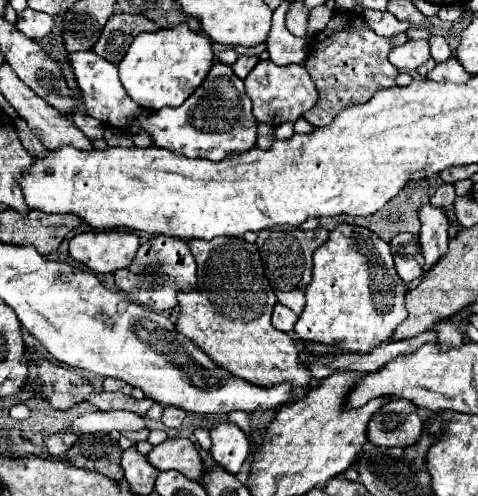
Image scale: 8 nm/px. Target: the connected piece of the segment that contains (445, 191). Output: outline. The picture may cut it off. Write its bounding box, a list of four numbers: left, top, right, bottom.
[431,182,461,230]

